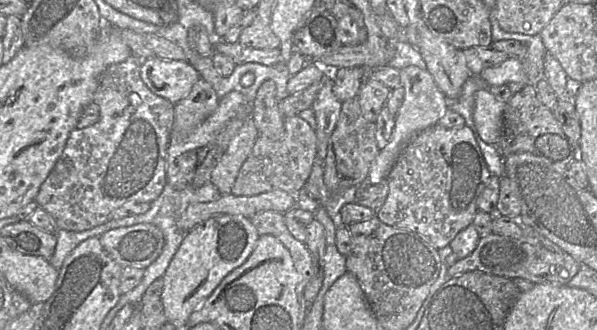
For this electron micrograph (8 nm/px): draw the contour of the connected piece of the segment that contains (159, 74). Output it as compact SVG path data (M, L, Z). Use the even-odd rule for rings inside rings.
M161 58L142 60L140 76L154 94L174 105L190 93L193 85L201 77L186 60Z

